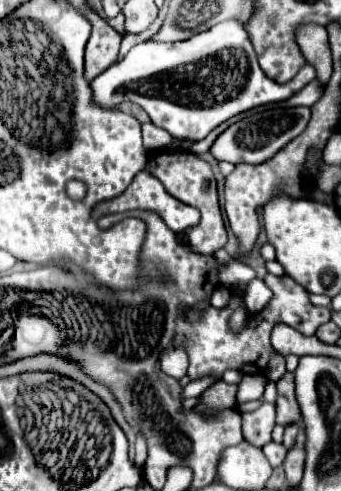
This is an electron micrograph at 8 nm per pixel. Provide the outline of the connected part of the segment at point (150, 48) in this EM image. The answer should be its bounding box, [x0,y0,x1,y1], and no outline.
[90,19,316,141]

